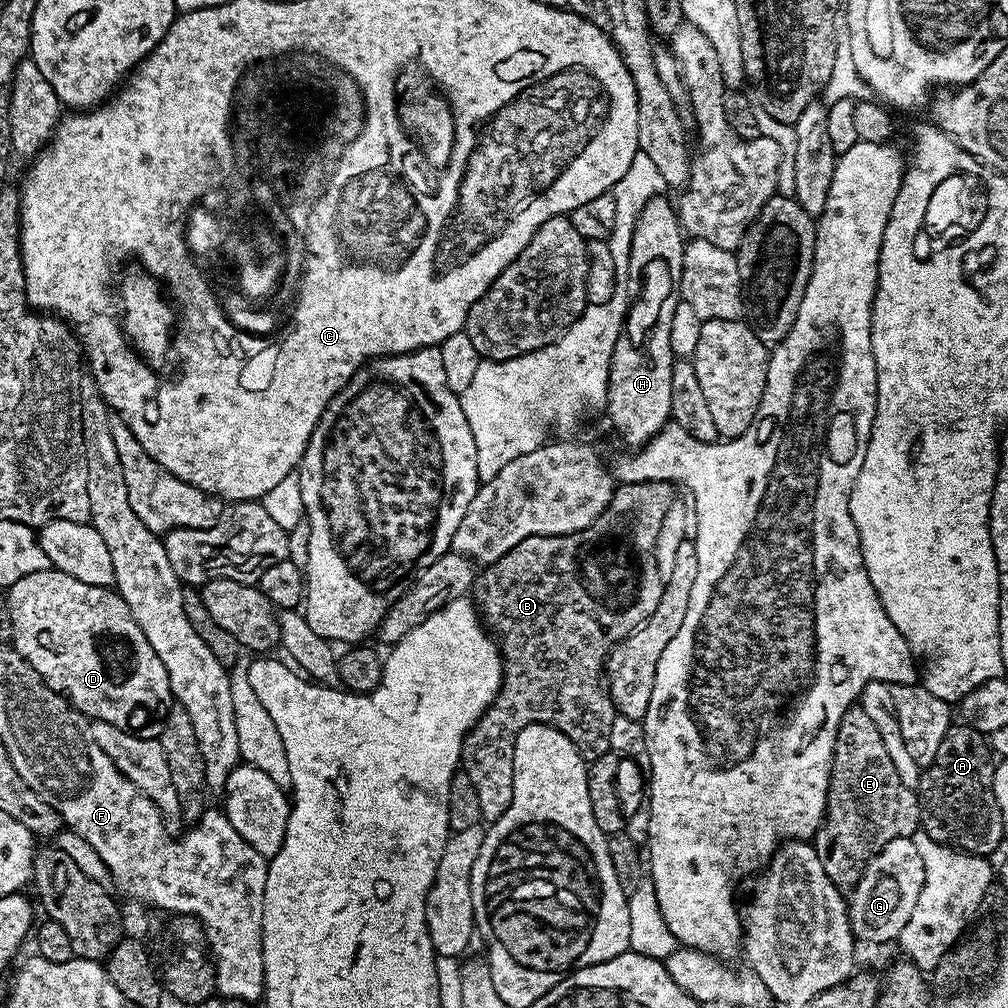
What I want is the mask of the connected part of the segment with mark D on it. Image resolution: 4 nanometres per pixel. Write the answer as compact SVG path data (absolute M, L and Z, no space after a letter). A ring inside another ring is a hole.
M50 566L46 570L26 574L26 578L18 578L18 582L14 582L8 587L6 595L10 606L10 622L12 623L11 647L15 648L18 654L22 654L22 658L26 658L26 662L30 662L30 666L34 666L34 670L38 670L41 678L54 691L68 699L82 715L88 717L89 721L110 722L110 726L118 726L122 730L132 732L135 736L141 736L147 740L159 737L161 725L167 718L169 707L174 700L172 687L168 681L166 666L162 666L162 658L158 658L158 654L154 654L154 646L150 646L150 642L146 642L146 634L142 634L134 614L130 614L130 606L126 606L126 602L119 592L111 587L103 588L102 586L87 584Z

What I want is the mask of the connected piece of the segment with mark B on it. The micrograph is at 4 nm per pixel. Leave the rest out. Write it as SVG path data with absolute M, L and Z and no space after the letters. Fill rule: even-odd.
M647 480L637 484L621 483L613 492L604 513L590 526L565 536L526 538L526 542L518 542L518 546L514 546L514 550L502 554L502 558L498 558L481 571L484 572L481 576L479 573L475 577L474 603L483 623L498 637L500 654L504 658L504 676L500 681L500 690L495 693L490 707L484 709L484 715L473 726L472 731L464 737L464 745L460 751L462 771L468 775L470 782L474 782L474 790L478 790L478 806L482 806L482 817L485 821L491 822L502 818L502 814L506 814L506 810L510 806L514 794L514 742L527 724L549 724L559 732L564 732L566 738L570 738L570 742L574 742L574 746L588 762L597 760L602 754L610 751L610 726L614 726L614 718L618 713L616 707L612 705L611 696L605 691L606 661L612 649L620 641L629 636L641 624L644 624L646 618L650 618L650 614L654 614L654 609L658 607L658 602L662 598L665 577L660 575L656 565L656 543L658 542L658 530L662 530L662 518L666 518L666 510L670 510L672 501L677 499L678 492L675 490L677 491L667 480Z

